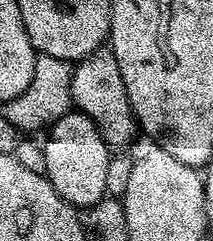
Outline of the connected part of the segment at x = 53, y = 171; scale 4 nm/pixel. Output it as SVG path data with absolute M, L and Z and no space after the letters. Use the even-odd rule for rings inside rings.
M72 109L68 111L65 117L61 117L50 127L46 132L45 138L48 139L48 143L44 142L42 144L43 152L45 153L45 169L42 174L47 176L55 192L65 201L73 204L76 209L86 209L100 203L107 195L105 176L109 169L109 161L113 151L101 137L95 122L83 114L82 111Z

